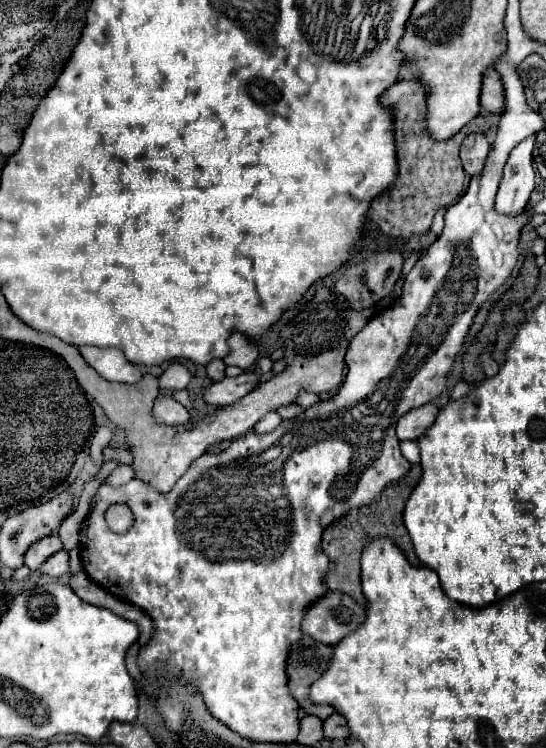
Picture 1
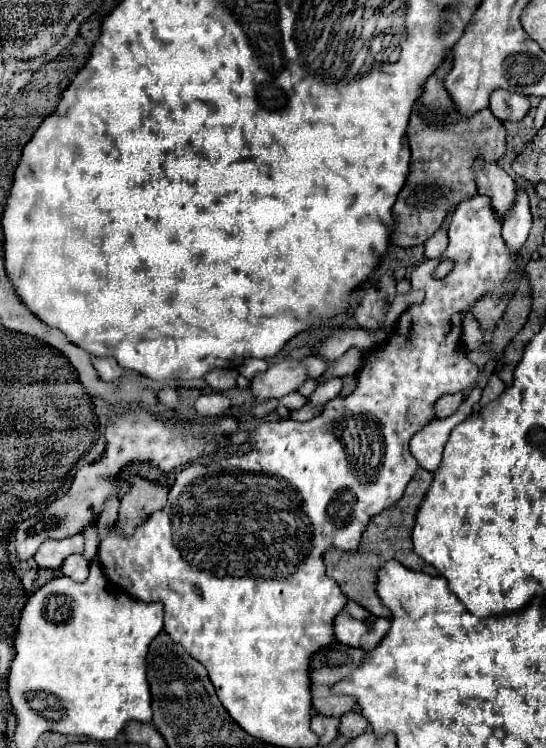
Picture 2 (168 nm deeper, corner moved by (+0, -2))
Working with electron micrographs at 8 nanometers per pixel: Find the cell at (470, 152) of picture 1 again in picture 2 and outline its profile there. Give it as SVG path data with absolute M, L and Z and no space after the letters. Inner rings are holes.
M482 163L476 165L476 183L478 193L490 197L490 207L496 211L496 217L504 221L504 215L516 201L516 183L514 179L498 165L498 163Z

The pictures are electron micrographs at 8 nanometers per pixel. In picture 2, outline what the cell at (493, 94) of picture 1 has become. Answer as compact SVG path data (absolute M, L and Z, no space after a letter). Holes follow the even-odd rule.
M496 89L490 97L490 109L500 121L520 121L530 111L530 97Z

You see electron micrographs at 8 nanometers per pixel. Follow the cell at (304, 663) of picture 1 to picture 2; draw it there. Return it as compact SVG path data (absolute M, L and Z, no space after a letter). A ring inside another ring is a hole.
M332 645L328 649L318 651L310 663L310 679L312 679L312 703L320 715L342 717L344 713L356 709L356 701L348 695L336 695L332 687L348 677L364 659L366 651Z

